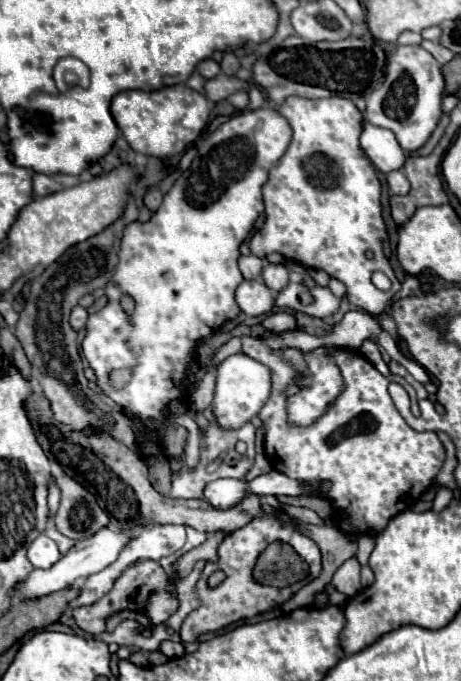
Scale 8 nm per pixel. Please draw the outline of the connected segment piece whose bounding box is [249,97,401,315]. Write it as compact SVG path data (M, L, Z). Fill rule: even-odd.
M289 97L279 111L289 119L293 139L263 187L267 215L263 227L249 239L251 253L259 259L281 253L307 269L321 269L345 283L347 299L353 305L375 315L383 313L401 283L383 253L381 241L387 231L381 215L381 181L359 145L365 125L363 113L351 99L341 97ZM367 251L373 251L371 259L365 255ZM375 271L391 279L389 291L373 285L371 275Z

